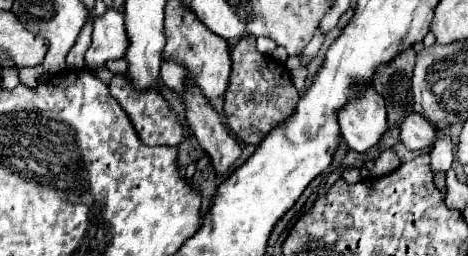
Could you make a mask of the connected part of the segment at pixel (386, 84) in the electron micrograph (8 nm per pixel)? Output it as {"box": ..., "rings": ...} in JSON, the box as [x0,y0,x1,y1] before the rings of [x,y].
{"box":[365,48,415,158],"rings":[[[407,48],[391,64],[385,64],[383,68],[379,68],[379,72],[373,80],[373,88],[387,102],[389,130],[387,130],[387,136],[383,136],[381,144],[375,146],[373,150],[369,150],[365,154],[365,158],[377,158],[383,150],[395,148],[401,142],[399,128],[401,128],[403,116],[407,116],[407,112],[409,112],[413,66],[415,66],[415,50]]]}

